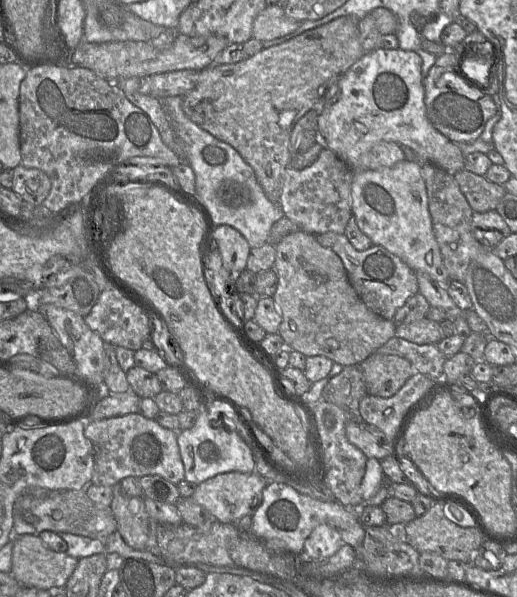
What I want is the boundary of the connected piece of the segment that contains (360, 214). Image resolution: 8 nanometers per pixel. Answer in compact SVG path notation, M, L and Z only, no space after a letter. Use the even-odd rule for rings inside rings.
M405 159L392 167L354 172L351 181L351 210L358 227L370 238L373 245L384 247L403 260L413 271L428 274L442 286L449 283L451 279L433 231L427 189L421 174L420 161Z

